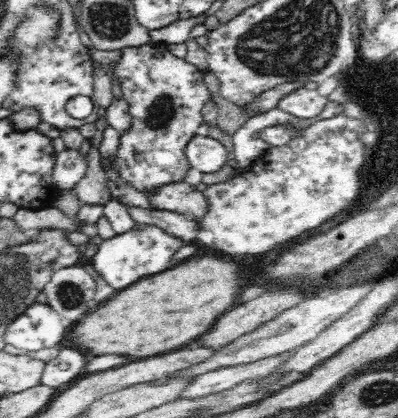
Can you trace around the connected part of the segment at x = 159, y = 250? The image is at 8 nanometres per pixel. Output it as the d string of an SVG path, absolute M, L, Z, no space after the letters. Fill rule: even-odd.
M149 225L147 228L141 229L133 228L133 230L120 235L116 234L101 241L96 253L89 258L90 266L93 266L93 271L101 276L101 280L109 286L127 288L133 282L141 280L143 276L151 276L151 274L157 274L165 268L171 268L165 264L171 264L171 254L179 246L181 246L181 240L177 240L156 226Z

